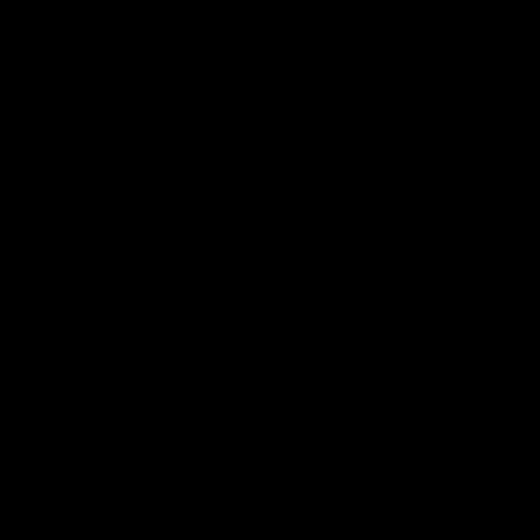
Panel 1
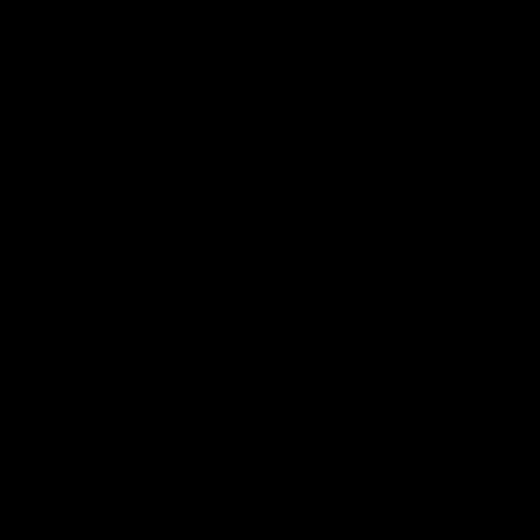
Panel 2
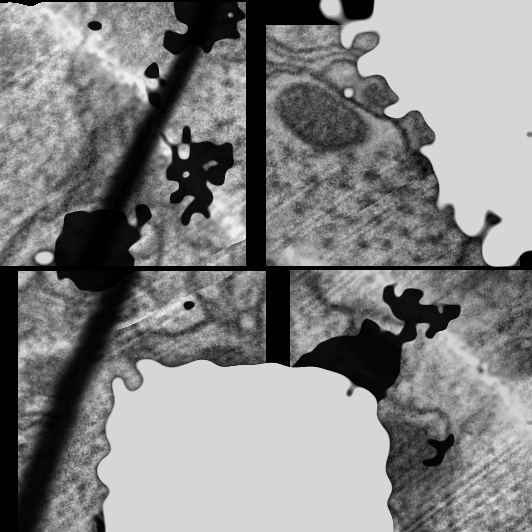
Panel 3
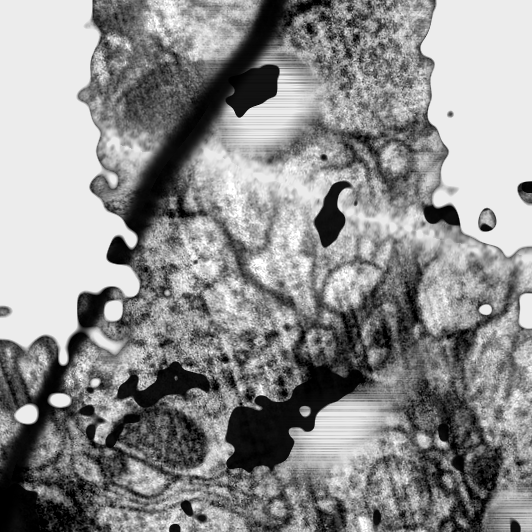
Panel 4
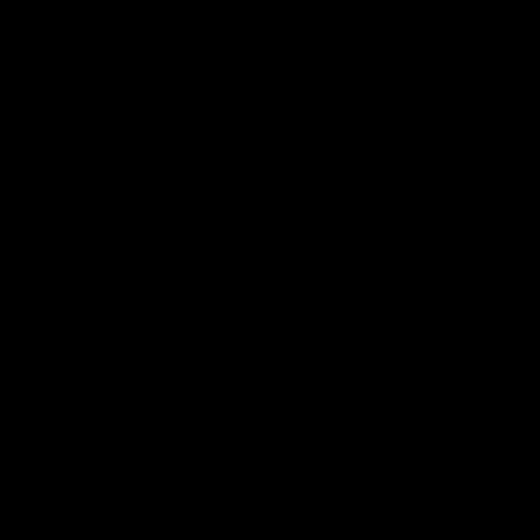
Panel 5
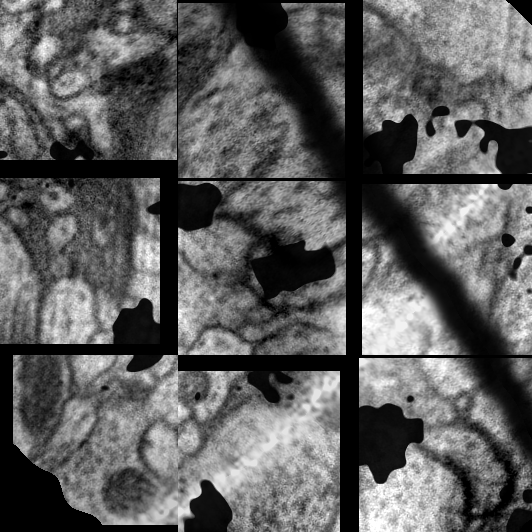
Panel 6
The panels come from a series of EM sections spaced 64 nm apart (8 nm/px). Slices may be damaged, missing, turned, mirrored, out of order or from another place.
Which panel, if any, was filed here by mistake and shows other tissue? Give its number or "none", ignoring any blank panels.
none

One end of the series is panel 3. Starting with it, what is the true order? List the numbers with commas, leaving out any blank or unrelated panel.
3, 4, 6

